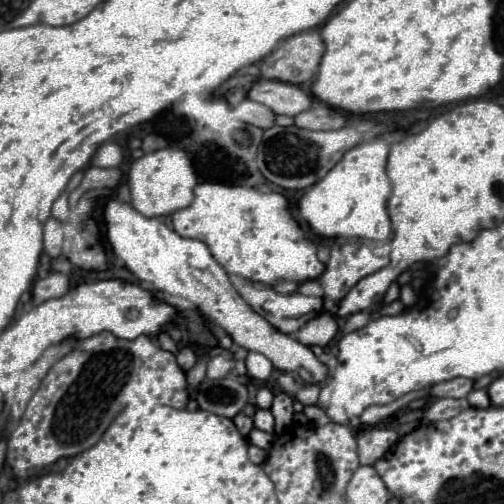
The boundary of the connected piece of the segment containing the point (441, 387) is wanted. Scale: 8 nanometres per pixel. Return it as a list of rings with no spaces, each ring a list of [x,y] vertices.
[[[453,379],[453,381],[445,381],[445,383],[437,383],[429,389],[429,397],[451,397],[451,399],[459,399],[459,397],[467,397],[467,393],[473,389],[473,381],[471,379]]]

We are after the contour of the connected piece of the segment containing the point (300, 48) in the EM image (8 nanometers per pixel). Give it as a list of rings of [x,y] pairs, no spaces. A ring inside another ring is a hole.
[[[317,29],[293,35],[259,63],[261,77],[305,85],[317,75],[323,51],[325,45]]]

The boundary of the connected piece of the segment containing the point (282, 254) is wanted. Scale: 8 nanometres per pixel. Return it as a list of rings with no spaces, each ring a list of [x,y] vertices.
[[[199,183],[195,187],[195,199],[189,207],[171,215],[173,231],[181,237],[203,241],[215,261],[229,273],[251,279],[255,283],[275,285],[279,281],[309,281],[323,273],[323,263],[317,259],[317,244],[308,237],[306,228],[287,209],[287,199],[279,193],[259,193],[251,187],[229,187],[221,183]]]

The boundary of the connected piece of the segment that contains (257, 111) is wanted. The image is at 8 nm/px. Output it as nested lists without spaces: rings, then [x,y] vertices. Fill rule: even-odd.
[[[245,99],[241,105],[237,105],[237,119],[243,123],[261,127],[261,129],[269,129],[269,127],[273,127],[275,113],[261,103]]]

